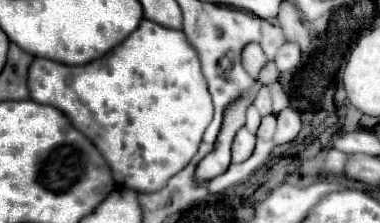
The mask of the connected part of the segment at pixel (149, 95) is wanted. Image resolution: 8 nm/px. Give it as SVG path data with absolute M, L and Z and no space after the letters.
M142 20L124 44L86 66L68 68L54 60L36 58L28 72L28 88L34 102L62 110L72 124L96 144L112 168L114 180L122 188L132 188L142 194L162 190L166 182L194 158L212 118L212 98L196 50L188 44L182 30L164 28L150 20Z

